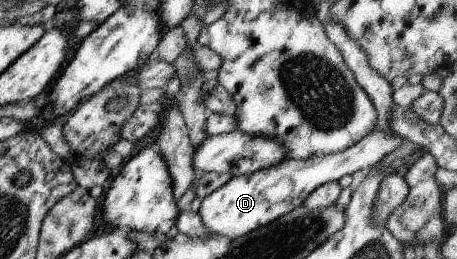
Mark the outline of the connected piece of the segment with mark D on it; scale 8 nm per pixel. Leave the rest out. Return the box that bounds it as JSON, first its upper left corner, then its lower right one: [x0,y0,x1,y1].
[196,130,402,238]

